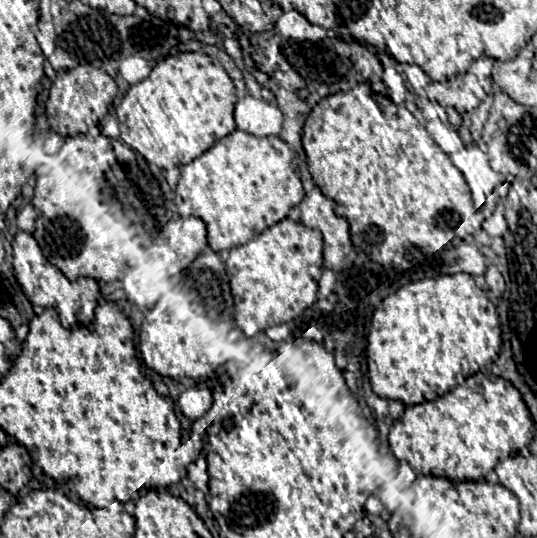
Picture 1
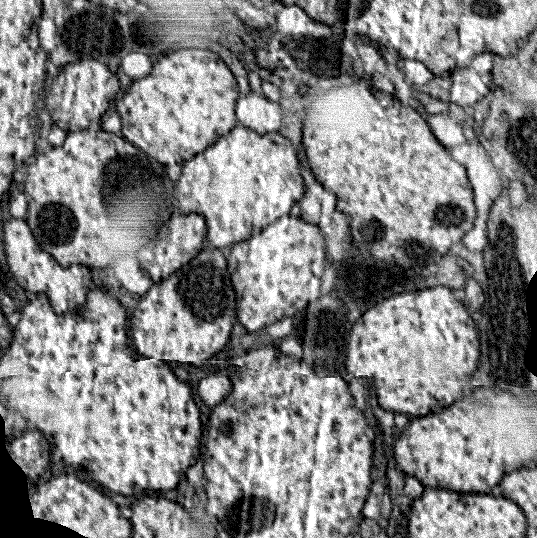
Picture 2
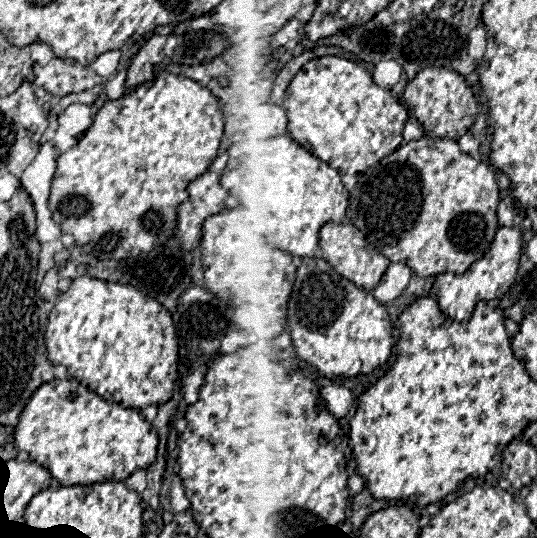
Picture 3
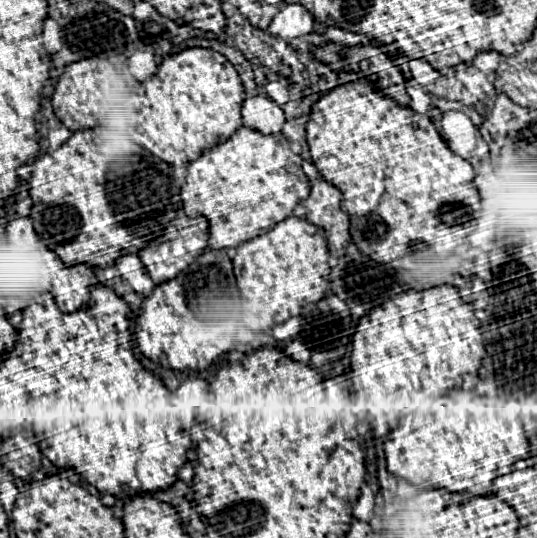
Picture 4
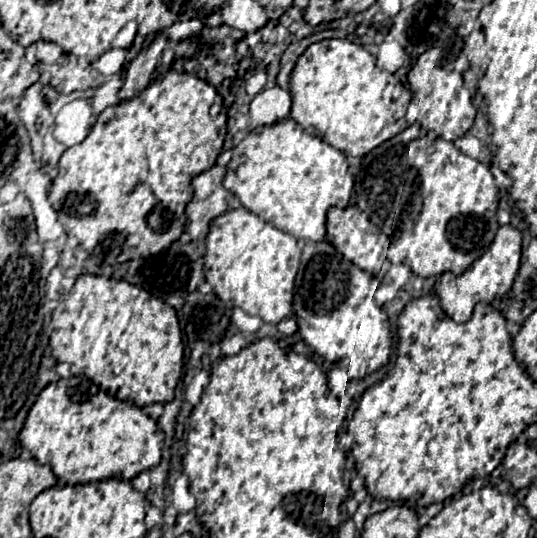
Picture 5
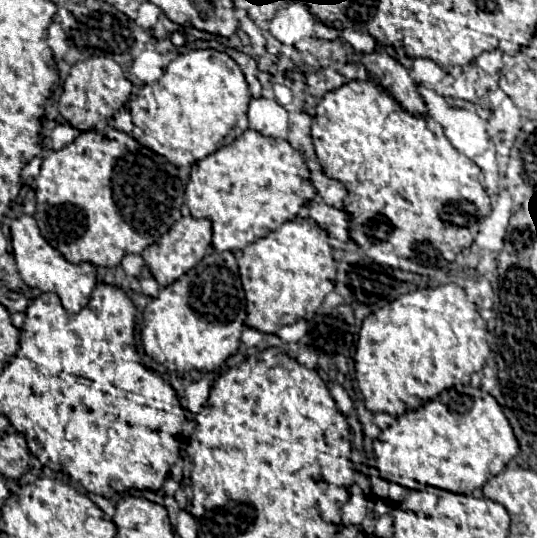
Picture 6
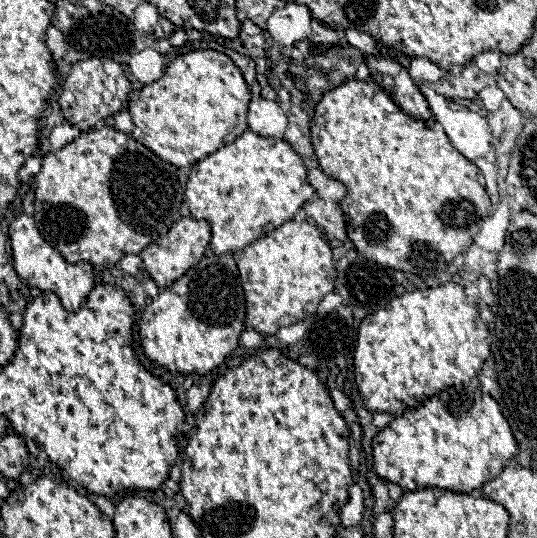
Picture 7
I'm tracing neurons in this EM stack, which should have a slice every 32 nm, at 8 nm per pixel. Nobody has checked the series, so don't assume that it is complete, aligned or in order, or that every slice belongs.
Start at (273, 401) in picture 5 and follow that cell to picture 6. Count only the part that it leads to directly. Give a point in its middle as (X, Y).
(267, 472)

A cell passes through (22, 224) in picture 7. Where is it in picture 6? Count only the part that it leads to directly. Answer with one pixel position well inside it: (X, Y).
(42, 267)

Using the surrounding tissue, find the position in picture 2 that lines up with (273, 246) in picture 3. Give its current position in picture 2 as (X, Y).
(247, 238)

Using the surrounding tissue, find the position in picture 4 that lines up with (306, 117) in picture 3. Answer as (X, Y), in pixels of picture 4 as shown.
(223, 108)

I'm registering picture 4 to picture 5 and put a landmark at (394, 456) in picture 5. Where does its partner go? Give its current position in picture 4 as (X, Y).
(146, 445)

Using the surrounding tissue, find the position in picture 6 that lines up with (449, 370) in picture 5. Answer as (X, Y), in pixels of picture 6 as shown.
(84, 360)

